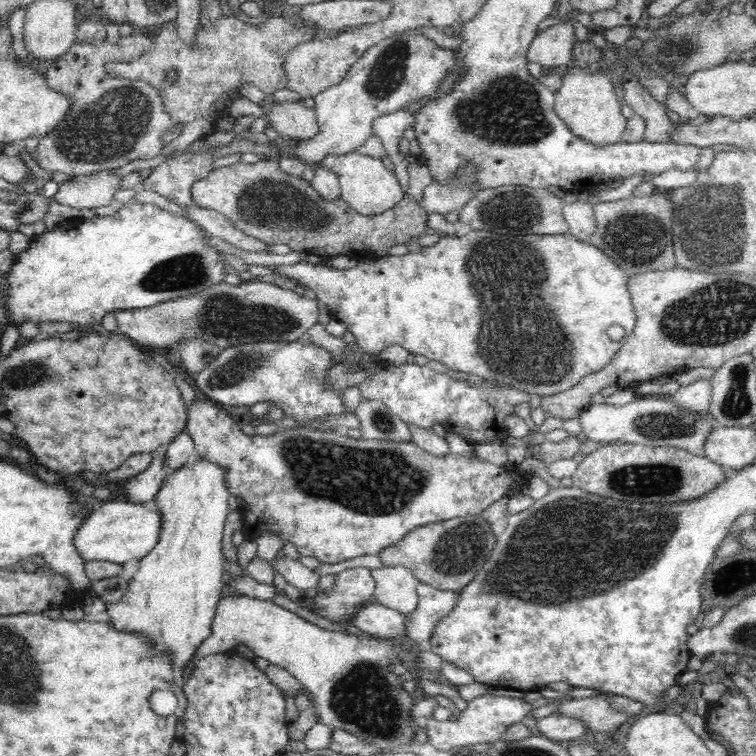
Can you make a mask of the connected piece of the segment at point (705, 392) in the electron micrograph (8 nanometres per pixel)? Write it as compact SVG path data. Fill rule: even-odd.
M710 378L697 380L689 385L680 386L672 398L672 403L684 411L690 411L698 417L709 412L712 400Z

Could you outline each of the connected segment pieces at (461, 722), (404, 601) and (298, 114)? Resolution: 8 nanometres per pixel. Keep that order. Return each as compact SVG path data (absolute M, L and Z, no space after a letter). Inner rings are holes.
M482 695L467 702L467 708L455 720L438 721L430 716L423 718L423 725L427 732L427 742L437 750L449 751L451 748L492 743L500 739L502 732L511 724L520 723L532 710L532 704L524 698Z
M382 566L382 568L373 569L371 575L375 580L374 595L376 595L375 600L377 602L405 615L416 610L419 580L405 566Z
M302 100L274 102L271 104L270 112L264 115L268 116L267 126L274 128L276 132L280 132L286 138L296 137L299 140L314 138L314 135L317 135L319 131L315 109L306 107Z

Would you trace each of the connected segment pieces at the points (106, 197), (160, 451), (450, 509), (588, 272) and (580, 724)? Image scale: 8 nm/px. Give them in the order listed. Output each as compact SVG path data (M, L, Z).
M106 168L94 174L71 176L71 180L58 184L58 192L52 200L78 210L108 206L124 177L116 174L117 169Z
M160 446L154 453L150 466L135 477L123 484L124 498L132 504L151 504L158 490L162 488L164 478L168 476L169 470L165 465L165 446Z
M199 398L198 401L193 401L192 405L188 406L188 420L185 428L194 441L195 446L195 457L209 460L218 466L221 466L225 470L225 485L227 486L228 492L232 497L238 497L245 502L242 508L243 526L242 531L248 540L255 540L260 534L264 532L271 532L277 534L284 543L290 542L296 547L296 550L302 556L313 556L317 558L319 562L326 564L338 564L338 562L344 562L357 556L366 554L374 554L382 552L382 550L400 542L408 532L430 524L431 522L445 521L449 518L456 518L466 515L481 514L483 510L486 510L490 504L496 502L498 499L506 496L506 493L512 494L516 488L522 490L523 486L526 486L530 479L530 472L522 473L520 471L520 465L515 465L509 461L502 462L501 464L490 464L477 455L460 456L455 454L446 454L446 456L432 456L429 452L422 450L419 446L416 446L413 442L392 442L391 440L366 440L360 438L354 440L348 437L343 432L337 431L321 431L314 428L308 428L308 426L294 427L293 429L277 430L272 435L246 435L242 432L240 426L241 420L234 418L227 414L224 410L217 408L216 404L210 400L202 401Z
M473 230L460 237L441 236L433 246L422 247L418 252L359 259L358 265L352 269L338 270L322 264L316 265L301 261L293 266L276 266L274 273L278 276L284 275L295 282L301 282L314 291L318 301L322 301L328 307L331 317L341 320L346 325L347 330L354 335L358 347L364 353L378 354L388 346L399 345L409 353L421 354L429 360L438 360L448 369L470 374L472 380L488 379L519 391L539 394L540 397L550 397L558 392L564 392L572 388L574 384L582 382L582 378L586 378L588 374L602 370L623 346L623 340L619 342L610 340L610 336L606 334L606 328L614 325L621 326L627 338L632 334L637 321L632 297L628 291L630 277L622 271L622 268L618 268L616 263L610 261L610 258L601 250L592 246L588 241L574 238L569 233L502 236L487 230Z
M552 714L537 720L537 730L554 741L575 741L583 738L591 728L584 721L568 715Z

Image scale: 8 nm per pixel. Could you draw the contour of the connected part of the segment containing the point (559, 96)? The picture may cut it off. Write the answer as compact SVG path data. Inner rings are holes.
M569 64L569 70L555 92L555 113L572 134L596 146L610 146L622 140L628 119L620 113L621 106L622 102L616 97L612 80L602 75L597 66Z

